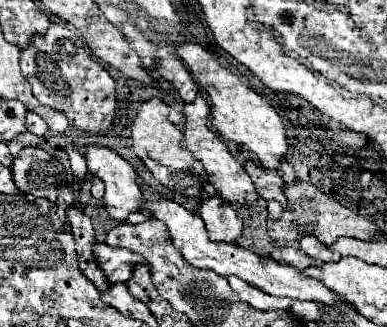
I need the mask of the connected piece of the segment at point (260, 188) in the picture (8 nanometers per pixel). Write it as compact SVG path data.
M247 162L245 170L251 176L257 192L265 200L277 200L283 206L283 202L285 202L285 194L283 194L285 182L283 182L283 178L279 174L275 174L275 170L265 170L265 168L257 166L255 162Z

